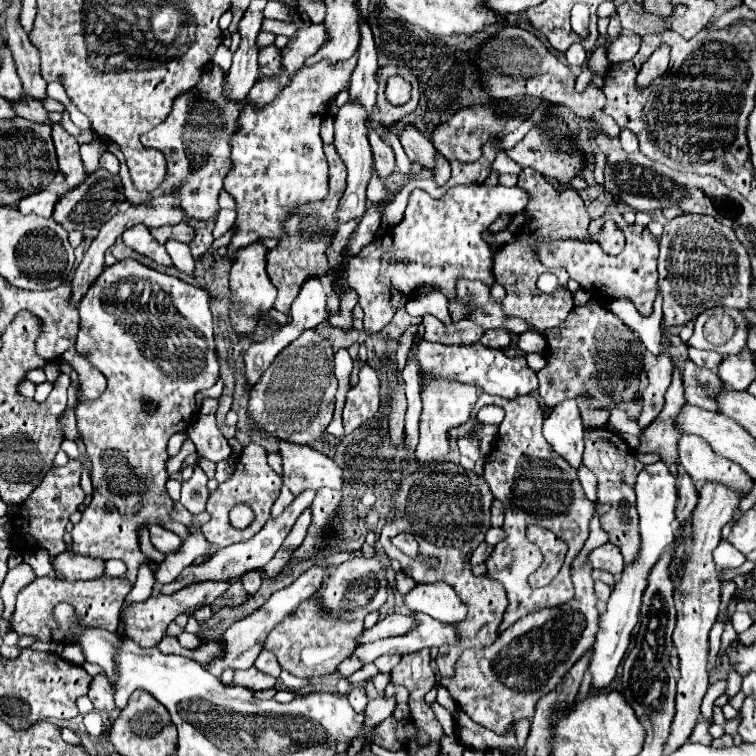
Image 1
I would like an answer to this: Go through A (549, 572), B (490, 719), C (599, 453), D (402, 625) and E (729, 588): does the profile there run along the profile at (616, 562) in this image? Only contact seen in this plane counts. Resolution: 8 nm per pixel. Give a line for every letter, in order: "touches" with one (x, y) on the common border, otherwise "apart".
A: apart
B: touches (593, 551)
C: touches (620, 551)
D: apart
E: apart

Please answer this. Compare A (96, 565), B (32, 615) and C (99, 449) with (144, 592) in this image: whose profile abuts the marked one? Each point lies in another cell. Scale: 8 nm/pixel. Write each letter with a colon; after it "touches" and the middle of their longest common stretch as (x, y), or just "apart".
A: apart
B: touches (124, 599)
C: touches (137, 573)

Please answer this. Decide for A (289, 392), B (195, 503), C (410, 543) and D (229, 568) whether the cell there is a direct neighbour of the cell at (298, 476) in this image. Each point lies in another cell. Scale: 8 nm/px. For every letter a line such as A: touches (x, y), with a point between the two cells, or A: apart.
A: touches (294, 443)
B: apart
C: apart
D: touches (306, 489)

